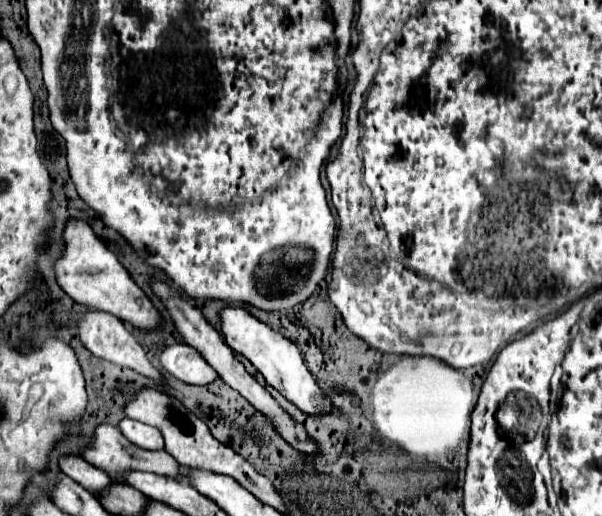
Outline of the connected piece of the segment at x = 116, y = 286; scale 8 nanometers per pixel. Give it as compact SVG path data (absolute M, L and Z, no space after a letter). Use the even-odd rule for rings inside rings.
M67 218L63 226L63 256L53 264L55 280L61 286L65 294L69 294L77 304L111 312L113 316L119 316L123 322L129 322L131 326L137 328L159 328L161 318L149 298L143 294L143 290L131 280L129 272L121 266L121 262L115 258L115 254L97 238L93 228L85 220L77 218ZM95 266L101 270L97 276L87 276L79 274L79 268L89 268Z

